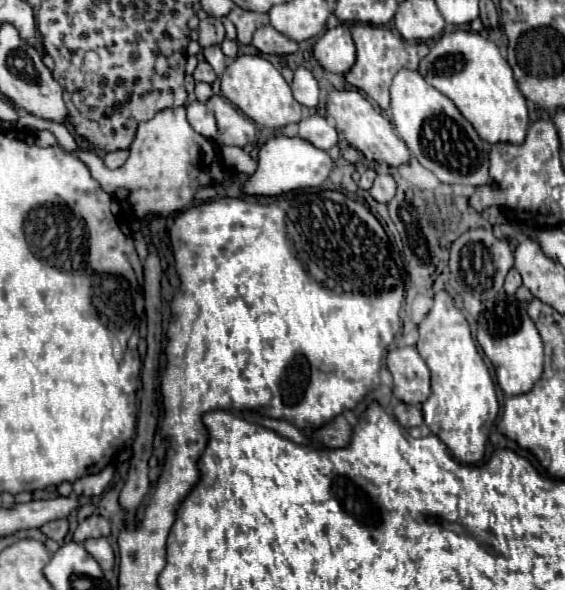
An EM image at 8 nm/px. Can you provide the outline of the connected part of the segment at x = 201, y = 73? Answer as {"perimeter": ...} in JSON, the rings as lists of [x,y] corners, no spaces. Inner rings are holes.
{"perimeter":[[[201,59],[201,61],[199,61],[199,65],[197,65],[197,69],[195,69],[193,77],[195,77],[195,81],[205,81],[205,83],[213,83],[213,81],[217,79],[217,75],[215,75],[213,67],[211,67],[205,59]]]}

